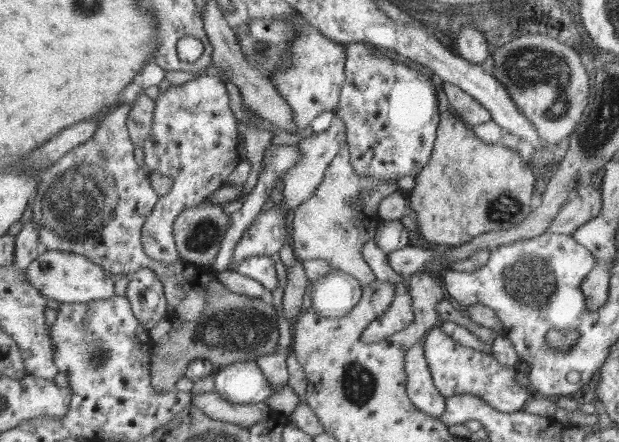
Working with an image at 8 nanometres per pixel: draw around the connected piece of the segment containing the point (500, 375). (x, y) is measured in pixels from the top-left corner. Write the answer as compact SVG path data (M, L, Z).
M437 326L424 338L427 362L434 375L435 386L443 396L472 394L483 398L501 412L519 412L534 396L532 390L524 387L517 379L517 366L504 366L493 355L481 352L459 343L454 337L445 334L443 327Z

